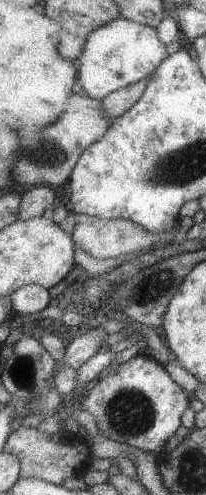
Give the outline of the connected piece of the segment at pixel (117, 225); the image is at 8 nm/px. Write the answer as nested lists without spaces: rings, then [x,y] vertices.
[[[82,213],[74,214],[73,218],[75,223],[69,234],[73,244],[95,259],[109,259],[134,252],[136,249],[154,246],[156,243],[165,244],[174,240],[174,236],[179,232],[178,222],[174,229],[170,229],[166,233],[151,233],[135,225],[132,221],[124,219],[99,219]]]

